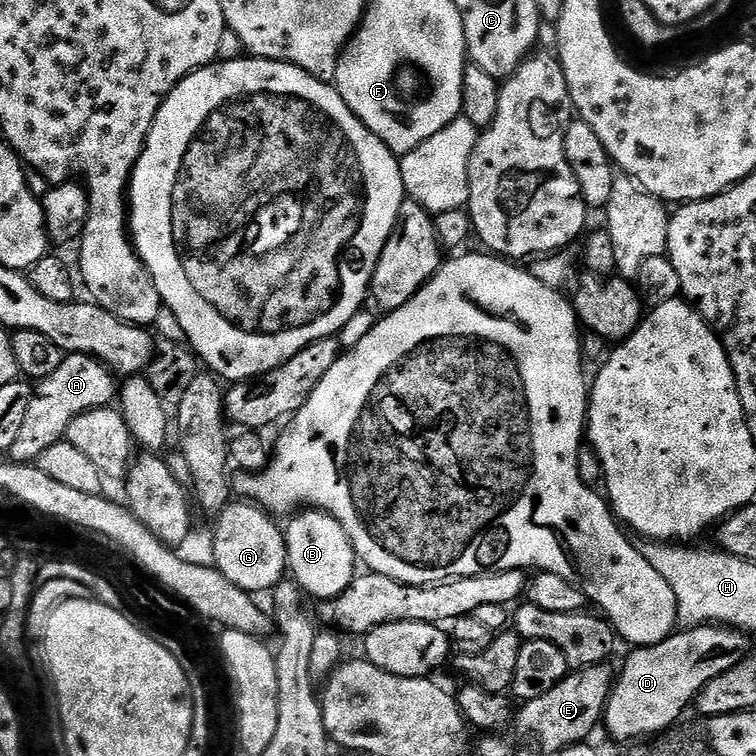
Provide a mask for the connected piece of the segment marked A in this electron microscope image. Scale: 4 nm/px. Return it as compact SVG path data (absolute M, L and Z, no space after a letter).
M65 355L62 366L58 366L58 370L54 370L54 374L50 374L50 378L41 380L35 385L30 398L30 411L27 412L22 430L18 433L18 442L14 442L12 447L11 459L17 464L35 465L48 448L61 443L67 437L68 427L70 422L74 422L74 418L78 418L95 408L109 407L117 399L117 396L117 377L109 372L99 360L95 360L91 356Z

